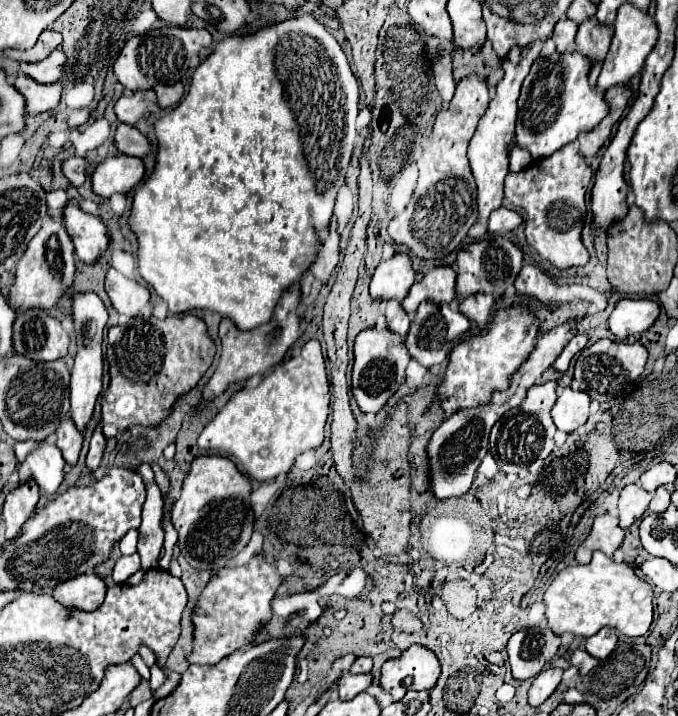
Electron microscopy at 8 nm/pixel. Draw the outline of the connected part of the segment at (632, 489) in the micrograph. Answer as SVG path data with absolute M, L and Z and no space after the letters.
M625 486L619 496L619 526L627 530L635 520L643 516L651 502L651 494L641 486Z

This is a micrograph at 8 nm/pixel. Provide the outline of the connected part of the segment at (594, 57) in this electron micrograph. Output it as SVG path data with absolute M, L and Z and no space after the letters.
M593 16L593 18L583 20L579 24L577 38L575 38L575 50L581 52L581 54L585 54L585 56L589 56L591 62L595 64L597 60L605 58L605 54L609 50L611 36L613 36L613 26L601 24Z

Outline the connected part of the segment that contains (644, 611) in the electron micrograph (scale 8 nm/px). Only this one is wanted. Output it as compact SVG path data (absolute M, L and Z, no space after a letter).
M595 552L593 560L585 566L563 568L545 592L549 630L555 634L573 632L575 636L589 638L601 628L611 626L623 636L643 636L653 620L653 590L651 586L635 574L635 568L627 562L613 562L613 558L603 552Z

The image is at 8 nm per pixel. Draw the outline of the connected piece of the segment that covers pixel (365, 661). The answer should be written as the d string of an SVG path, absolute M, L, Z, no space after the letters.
M359 656L353 666L351 666L351 672L353 674L365 674L365 672L371 672L371 666L373 666L373 660L369 656Z

